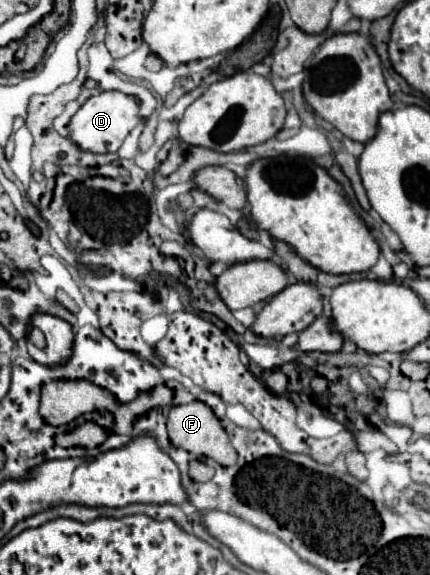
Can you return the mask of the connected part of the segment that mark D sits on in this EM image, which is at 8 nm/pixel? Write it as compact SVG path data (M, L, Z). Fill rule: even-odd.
M100 92L96 96L90 96L80 110L72 116L70 128L72 128L72 142L76 142L82 150L90 152L116 152L124 138L140 124L140 106L136 96L124 94L124 92Z

